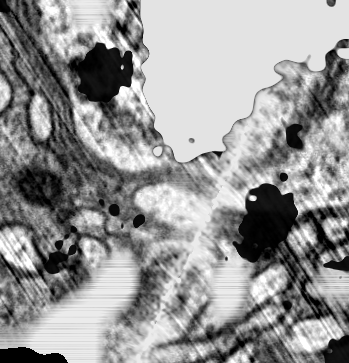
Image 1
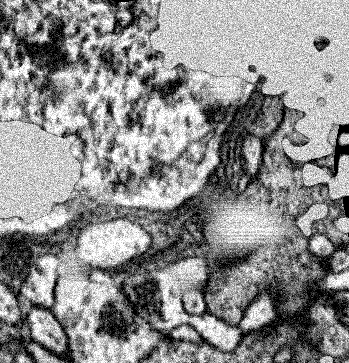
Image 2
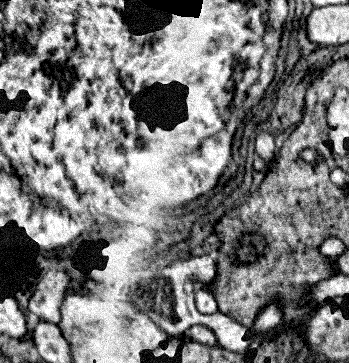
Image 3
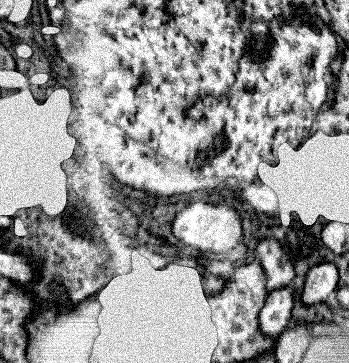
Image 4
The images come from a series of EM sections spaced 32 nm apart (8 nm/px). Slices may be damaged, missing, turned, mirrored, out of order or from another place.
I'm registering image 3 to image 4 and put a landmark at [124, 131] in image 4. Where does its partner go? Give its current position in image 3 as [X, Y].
[199, 139]

